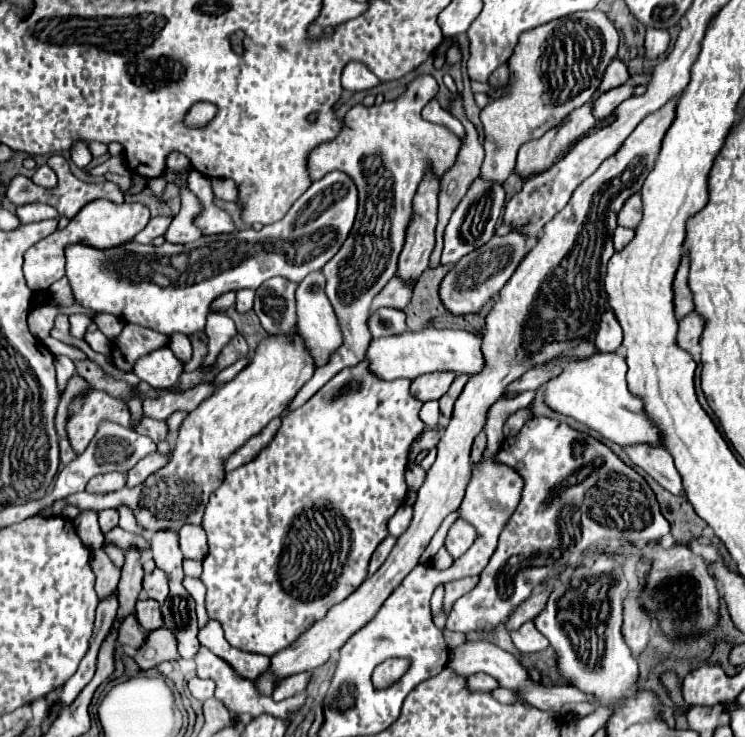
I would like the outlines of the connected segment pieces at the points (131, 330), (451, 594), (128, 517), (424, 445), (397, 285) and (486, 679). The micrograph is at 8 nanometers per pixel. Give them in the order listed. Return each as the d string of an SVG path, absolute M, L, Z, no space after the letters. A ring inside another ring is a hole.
M127 323L113 343L113 363L125 371L131 371L139 357L167 345L167 341L169 337L163 333L157 333L153 329L141 329L141 325ZM119 353L123 355L123 361L119 359Z
M463 577L463 579L457 579L457 581L451 581L445 585L445 599L443 599L443 613L451 613L453 609L453 603L469 593L469 589L473 589L477 585L477 577Z
M120 506L117 509L119 513L119 523L118 525L127 531L135 534L138 533L138 524L135 519L133 511L127 506Z
M425 430L412 444L409 453L409 464L414 463L416 456L424 450L429 450L437 445L440 433L436 430Z
M395 275L381 289L381 293L377 293L377 297L371 303L371 309L379 309L379 307L405 309L405 305L411 301L411 291L413 291L413 285L409 285L409 281L401 281L401 277Z
M479 673L479 675L469 675L467 677L467 687L471 689L471 691L491 691L491 689L495 689L497 687L497 681L493 681L493 677L489 677L489 675L483 675L483 673Z

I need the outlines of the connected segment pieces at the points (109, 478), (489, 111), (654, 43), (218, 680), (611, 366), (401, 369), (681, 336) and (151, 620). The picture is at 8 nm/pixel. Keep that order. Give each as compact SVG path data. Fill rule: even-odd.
M107 473L107 475L97 475L89 481L87 491L89 493L113 493L125 487L125 473Z
M597 9L575 13L525 31L509 59L511 75L507 93L493 99L481 111L481 123L485 129L483 177L503 183L513 173L513 161L523 143L543 137L571 111L585 105L597 91L607 65L615 59L617 47L619 31Z
M647 29L647 37L645 37L645 55L647 59L659 59L669 47L669 33L661 31L661 29Z
M205 647L199 649L199 653L197 653L197 657L195 657L195 663L197 663L197 675L199 675L201 679L213 679L213 681L215 681L215 685L217 685L215 697L221 699L227 709L237 711L237 713L241 713L241 715L243 715L243 713L249 713L251 717L255 717L255 715L259 715L259 713L269 713L269 715L277 715L277 717L289 717L289 715L291 715L297 707L301 707L303 701L305 701L305 693L297 693L297 695L291 697L291 699L285 699L285 701L281 701L281 703L275 703L271 697L259 693L259 689L255 687L253 681L243 681L241 677L237 677L235 669L233 669L227 661L221 661L221 657L217 657L215 653L211 653L211 651L205 649Z
M595 353L591 357L555 357L559 361L561 373L551 377L543 385L545 405L555 413L573 417L575 421L597 431L601 437L617 445L651 443L659 445L659 433L643 415L641 399L633 397L627 389L625 357L621 353Z
M421 329L413 333L401 333L393 337L381 337L373 339L367 351L367 361L369 369L377 373L381 379L397 379L397 377L407 377L415 379L425 373L435 373L435 371L453 371L453 373L467 373L475 375L485 369L485 355L481 351L483 345L483 333L473 333L465 329Z
M689 313L679 321L679 331L677 331L677 347L683 351L691 351L693 345L699 343L699 335L703 331L703 319L697 313Z
M139 599L135 605L135 617L145 631L153 631L153 629L163 627L159 603L153 599Z

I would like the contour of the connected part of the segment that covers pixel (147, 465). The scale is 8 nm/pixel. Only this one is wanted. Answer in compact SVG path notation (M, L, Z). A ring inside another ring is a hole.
M153 453L153 455L147 455L143 457L129 473L127 473L127 487L135 487L139 483L143 483L149 475L153 475L155 471L159 471L163 465L167 463L167 459L159 453Z

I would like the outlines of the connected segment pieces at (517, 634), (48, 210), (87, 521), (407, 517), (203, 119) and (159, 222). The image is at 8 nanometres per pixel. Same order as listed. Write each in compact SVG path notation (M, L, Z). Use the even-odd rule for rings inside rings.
M535 623L523 624L518 630L510 633L515 647L523 653L535 653L535 651L543 651L549 646L548 639L539 633L539 629L535 627Z
M31 203L31 205L21 205L21 207L17 207L17 217L19 217L21 223L35 223L35 221L59 217L59 213L57 213L51 205Z
M81 511L73 523L75 523L77 535L81 537L81 541L83 541L85 547L89 547L89 549L103 547L105 535L99 529L97 513L93 513L93 511Z
M407 503L401 505L401 509L397 509L397 513L389 519L389 523L387 523L387 529L389 529L389 535L393 535L393 537L399 537L407 527L409 527L409 523L411 523L411 505L407 505Z
M199 101L189 107L189 111L183 119L183 125L189 129L201 129L201 127L207 127L215 115L217 115L217 105L207 103L207 101Z
M163 215L153 217L153 219L147 223L147 227L135 235L135 239L137 239L139 243L151 243L155 237L165 235L165 231L169 229L171 221L173 221L173 217L163 217Z

